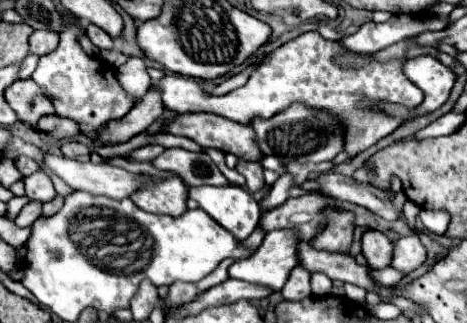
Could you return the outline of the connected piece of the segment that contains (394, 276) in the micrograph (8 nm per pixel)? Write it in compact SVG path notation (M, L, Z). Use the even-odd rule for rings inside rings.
M379 269L377 271L377 275L371 275L373 277L373 281L377 281L377 283L381 283L381 285L395 285L401 277L403 277L403 272L397 271L397 269Z

